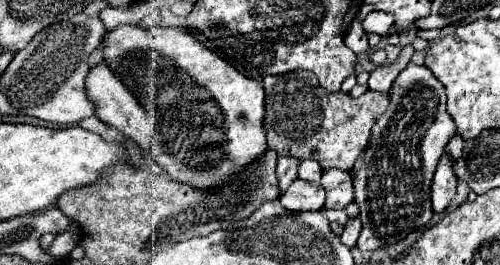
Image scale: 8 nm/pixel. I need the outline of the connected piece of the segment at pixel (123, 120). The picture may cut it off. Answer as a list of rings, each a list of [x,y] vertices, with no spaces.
[[[101,61],[99,65],[91,67],[85,79],[85,89],[87,89],[87,97],[89,101],[95,105],[95,115],[105,121],[107,125],[119,129],[125,137],[131,137],[135,143],[139,143],[143,149],[151,147],[151,119],[147,117],[145,109],[139,107],[137,99],[129,93],[129,89],[121,83],[119,77],[115,77],[115,73],[109,69],[109,65],[105,61]]]

